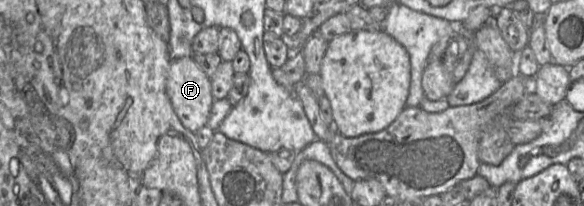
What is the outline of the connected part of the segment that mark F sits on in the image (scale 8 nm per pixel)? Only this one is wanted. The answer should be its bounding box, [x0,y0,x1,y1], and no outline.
[166,56,215,133]

